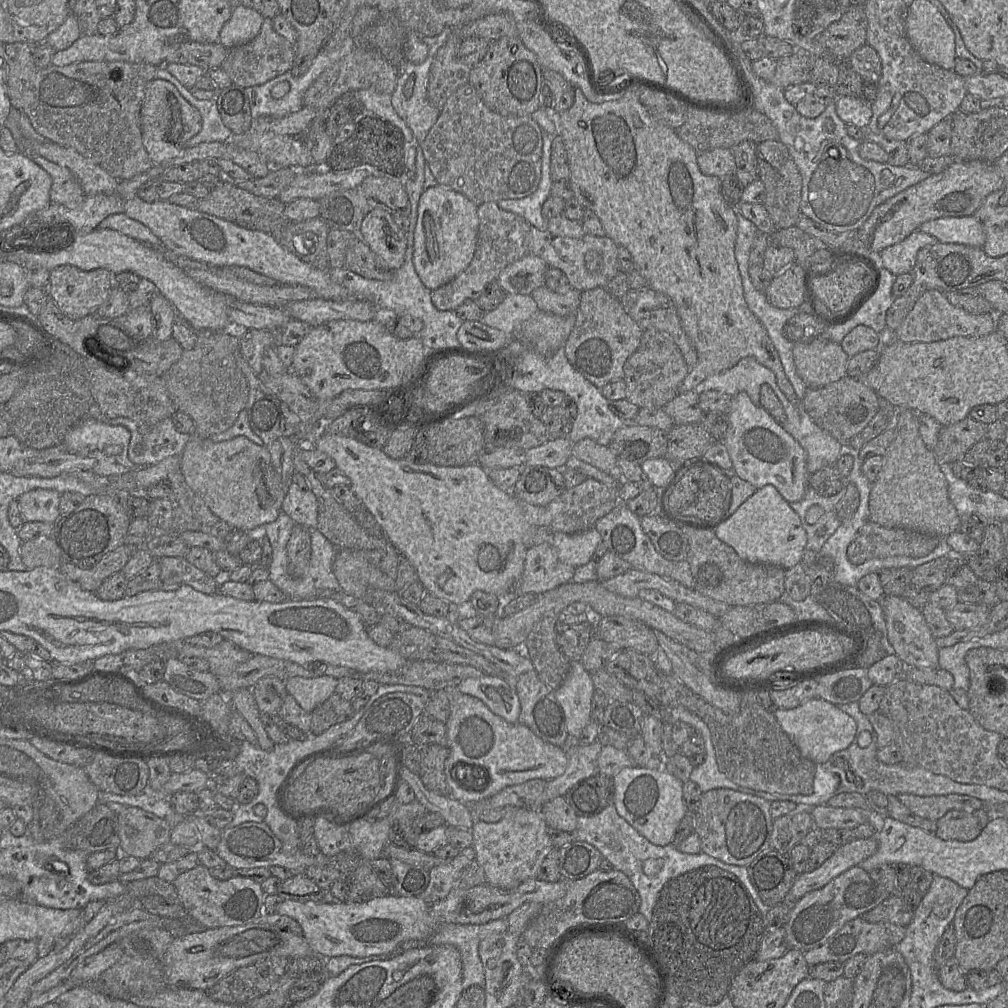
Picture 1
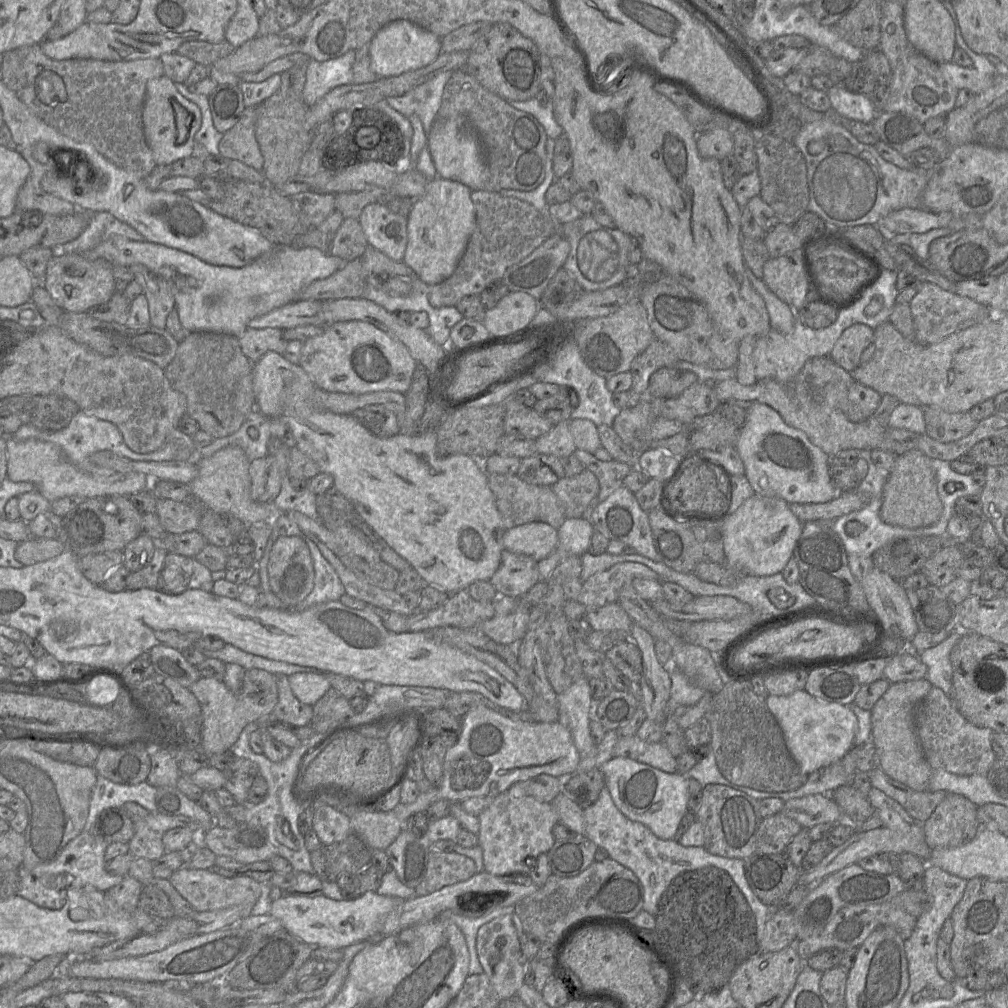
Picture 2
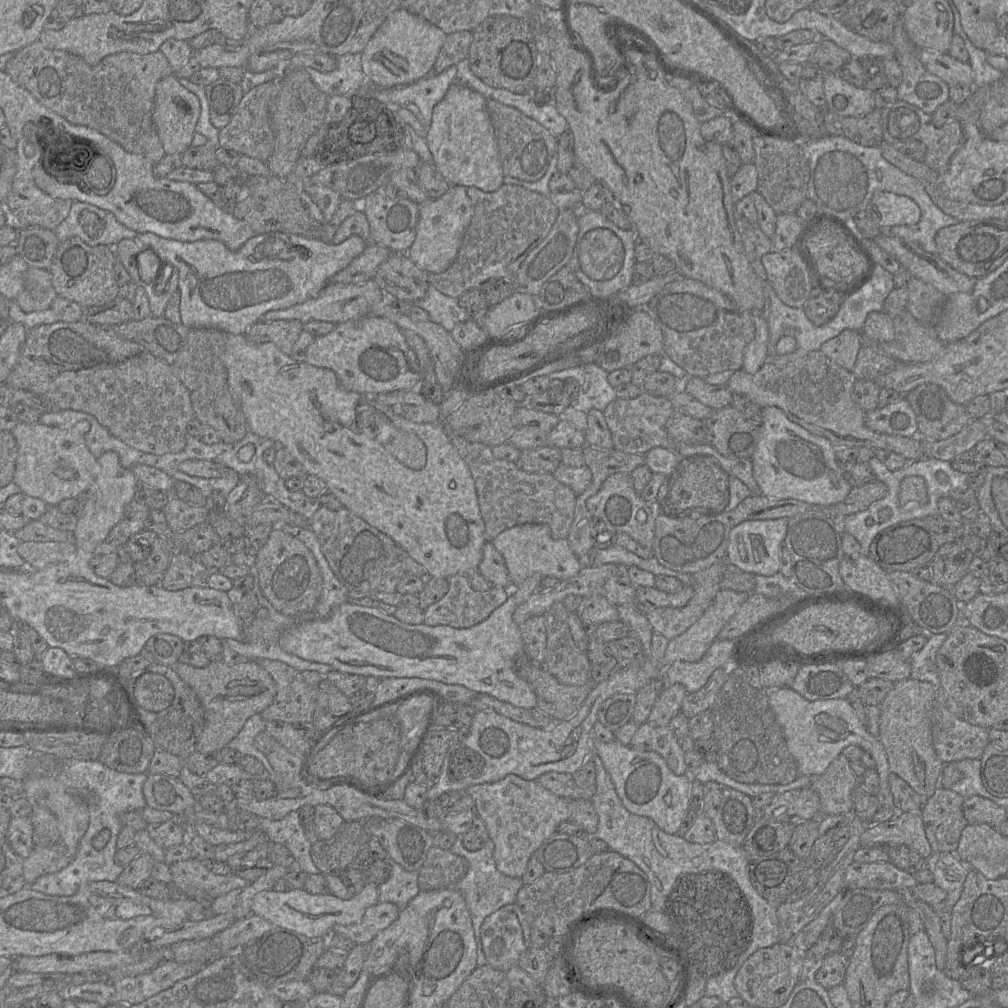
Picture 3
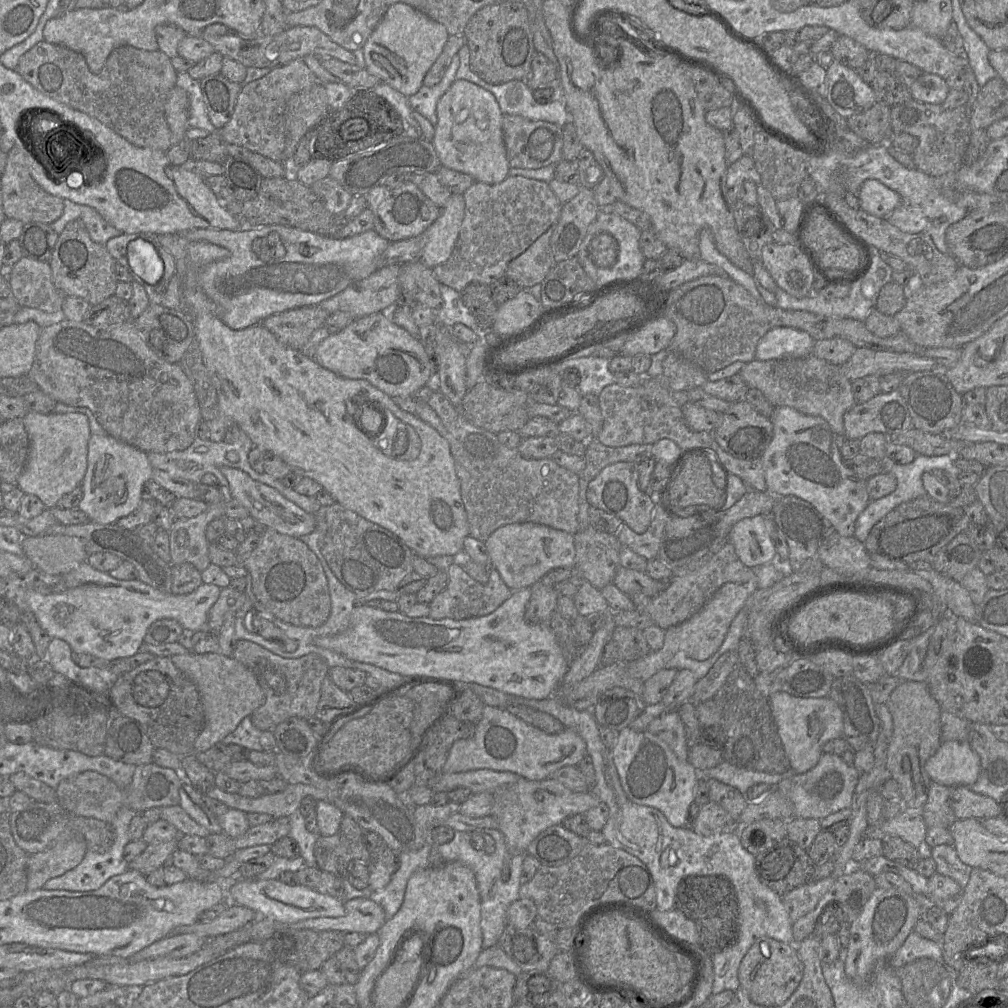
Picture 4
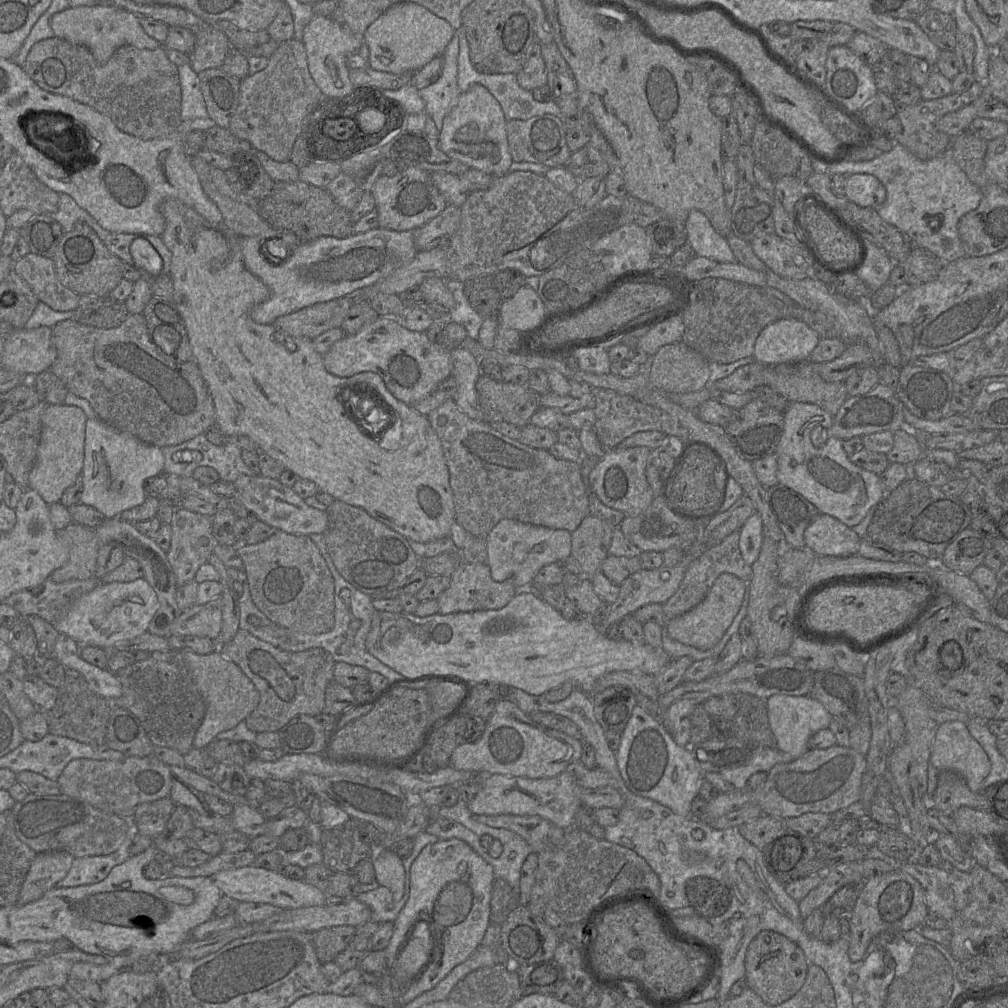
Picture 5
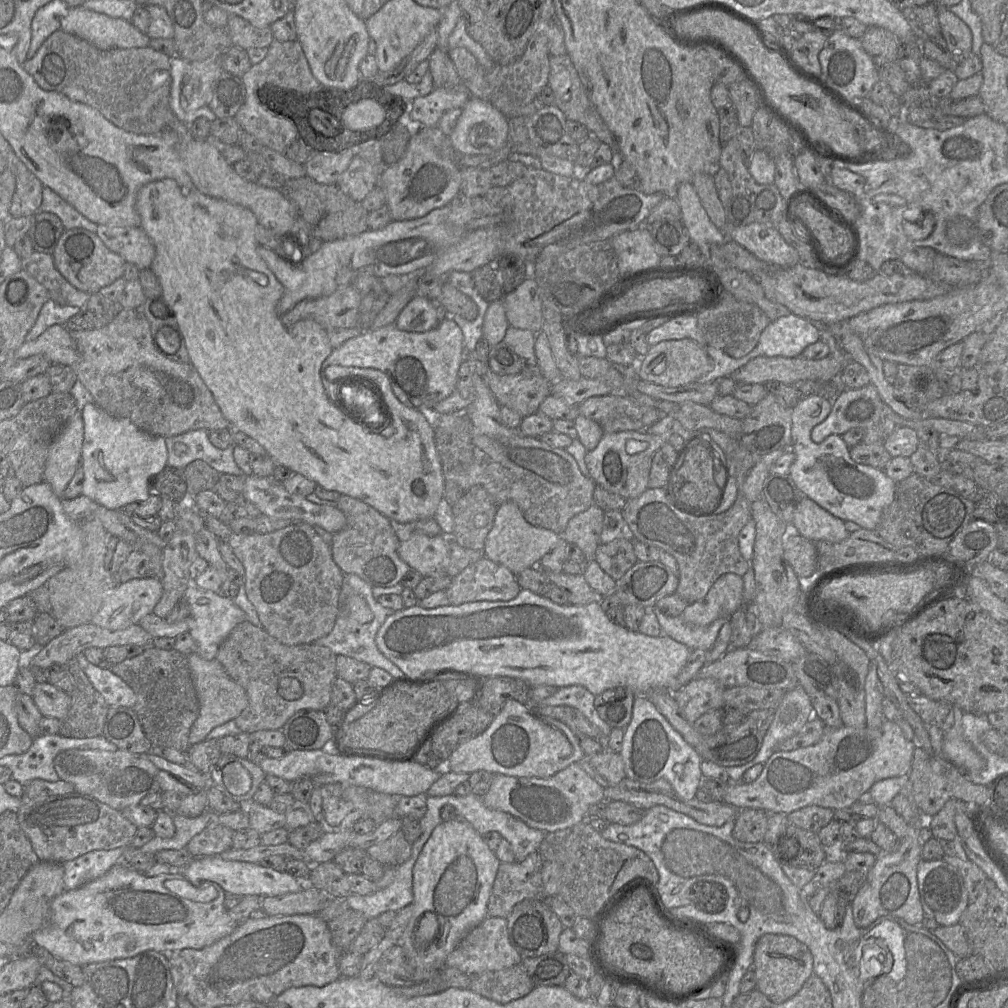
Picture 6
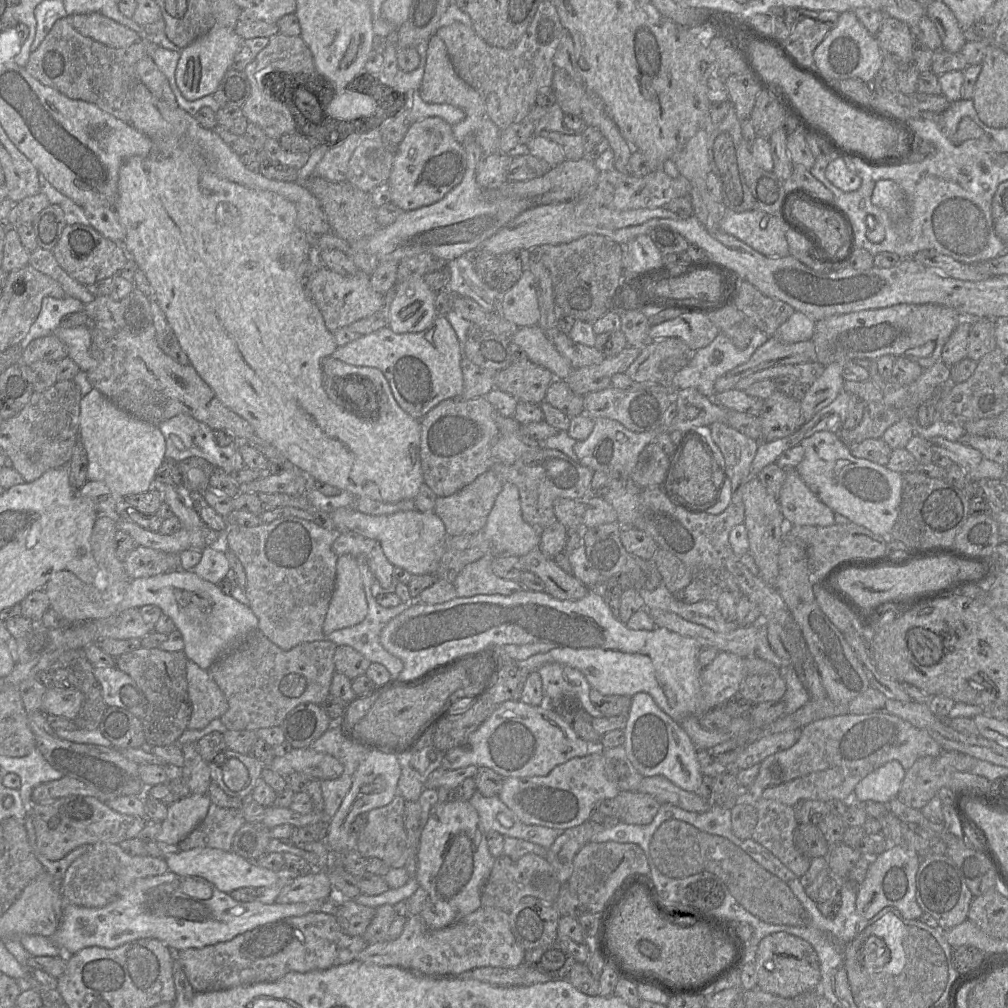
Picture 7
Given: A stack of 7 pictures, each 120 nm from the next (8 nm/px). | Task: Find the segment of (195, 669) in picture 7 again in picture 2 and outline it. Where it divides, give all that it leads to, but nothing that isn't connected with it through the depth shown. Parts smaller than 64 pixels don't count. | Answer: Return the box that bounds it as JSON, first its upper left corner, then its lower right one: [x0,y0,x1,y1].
[190,669,278,757]

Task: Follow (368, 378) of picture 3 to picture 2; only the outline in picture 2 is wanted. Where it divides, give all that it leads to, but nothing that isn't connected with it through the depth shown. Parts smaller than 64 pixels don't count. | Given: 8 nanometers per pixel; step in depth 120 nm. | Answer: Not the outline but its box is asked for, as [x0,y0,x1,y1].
[299,320,418,393]

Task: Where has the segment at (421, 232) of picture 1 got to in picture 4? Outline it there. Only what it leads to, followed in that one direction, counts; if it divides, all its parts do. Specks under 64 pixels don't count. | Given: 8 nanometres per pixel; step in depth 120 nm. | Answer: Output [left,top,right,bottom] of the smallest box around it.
[420,194,465,268]

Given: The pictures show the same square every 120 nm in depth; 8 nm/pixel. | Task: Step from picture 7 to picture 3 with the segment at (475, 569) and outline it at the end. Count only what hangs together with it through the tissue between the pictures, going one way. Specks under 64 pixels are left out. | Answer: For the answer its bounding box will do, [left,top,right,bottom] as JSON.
[424,574,510,628]

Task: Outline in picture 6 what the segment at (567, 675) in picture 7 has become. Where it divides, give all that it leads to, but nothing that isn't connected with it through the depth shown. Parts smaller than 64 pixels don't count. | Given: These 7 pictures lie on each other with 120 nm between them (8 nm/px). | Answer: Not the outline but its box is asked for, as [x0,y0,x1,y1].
[529,685,612,742]

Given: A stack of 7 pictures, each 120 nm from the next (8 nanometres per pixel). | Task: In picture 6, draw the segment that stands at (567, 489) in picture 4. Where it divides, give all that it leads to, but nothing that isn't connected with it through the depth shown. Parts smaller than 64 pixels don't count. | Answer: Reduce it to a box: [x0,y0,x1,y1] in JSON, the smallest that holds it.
[432,412,595,534]

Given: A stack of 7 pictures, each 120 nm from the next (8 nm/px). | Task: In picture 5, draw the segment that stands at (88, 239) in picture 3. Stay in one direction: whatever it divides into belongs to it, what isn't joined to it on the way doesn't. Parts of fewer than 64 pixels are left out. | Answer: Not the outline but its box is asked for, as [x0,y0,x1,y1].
[45,193,110,240]

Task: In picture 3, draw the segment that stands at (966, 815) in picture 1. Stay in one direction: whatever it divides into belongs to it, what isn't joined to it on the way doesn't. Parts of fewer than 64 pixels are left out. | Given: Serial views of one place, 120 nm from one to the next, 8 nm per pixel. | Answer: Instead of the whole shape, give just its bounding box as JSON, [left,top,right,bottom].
[921,787,969,853]

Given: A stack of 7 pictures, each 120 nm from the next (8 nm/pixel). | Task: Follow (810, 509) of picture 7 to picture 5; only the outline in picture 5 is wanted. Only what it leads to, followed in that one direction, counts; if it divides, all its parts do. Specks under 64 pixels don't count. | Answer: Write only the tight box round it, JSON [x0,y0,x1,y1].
[804,513,861,557]

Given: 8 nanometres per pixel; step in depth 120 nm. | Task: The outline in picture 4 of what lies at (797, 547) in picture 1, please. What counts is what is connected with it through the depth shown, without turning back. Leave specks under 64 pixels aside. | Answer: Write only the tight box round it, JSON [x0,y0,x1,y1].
[730,515,777,568]

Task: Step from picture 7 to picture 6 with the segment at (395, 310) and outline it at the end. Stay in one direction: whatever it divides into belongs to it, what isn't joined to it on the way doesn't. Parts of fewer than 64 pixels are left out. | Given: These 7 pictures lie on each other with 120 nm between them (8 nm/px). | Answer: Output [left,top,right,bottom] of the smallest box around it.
[394,296,436,333]

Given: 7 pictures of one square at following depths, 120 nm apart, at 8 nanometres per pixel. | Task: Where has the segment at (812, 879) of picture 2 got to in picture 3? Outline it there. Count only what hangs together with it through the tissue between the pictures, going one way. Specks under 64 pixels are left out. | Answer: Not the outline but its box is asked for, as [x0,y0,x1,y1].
[860,813,933,859]

